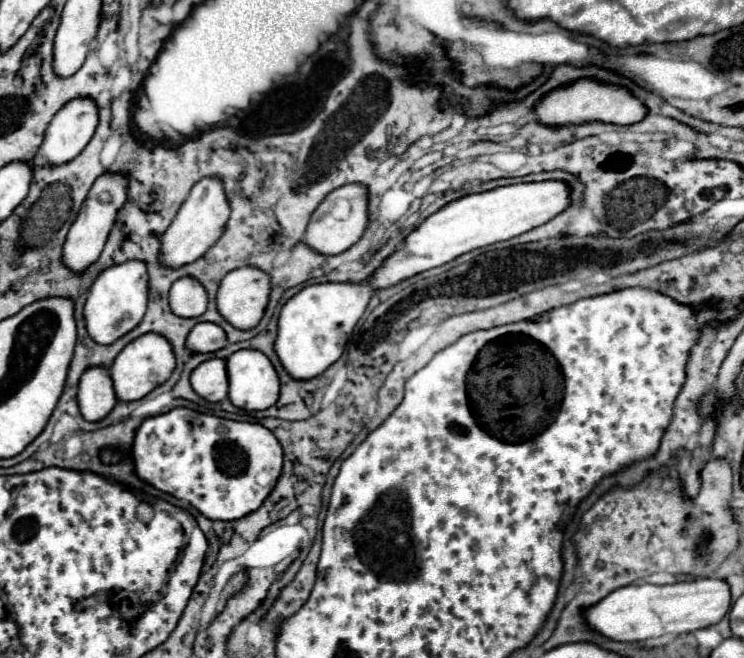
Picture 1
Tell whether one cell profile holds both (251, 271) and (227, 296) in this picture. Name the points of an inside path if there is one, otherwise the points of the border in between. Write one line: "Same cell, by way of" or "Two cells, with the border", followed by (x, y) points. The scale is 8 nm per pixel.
Same cell, by way of (239, 284)

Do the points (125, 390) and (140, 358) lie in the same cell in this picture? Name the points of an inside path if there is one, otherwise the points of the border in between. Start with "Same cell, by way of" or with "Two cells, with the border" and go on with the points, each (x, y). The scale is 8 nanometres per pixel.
Same cell, by way of (135, 376)

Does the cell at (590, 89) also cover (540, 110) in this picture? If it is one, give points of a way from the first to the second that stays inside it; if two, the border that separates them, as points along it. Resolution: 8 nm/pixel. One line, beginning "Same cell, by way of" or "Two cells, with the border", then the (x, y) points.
Same cell, by way of (565, 109)

